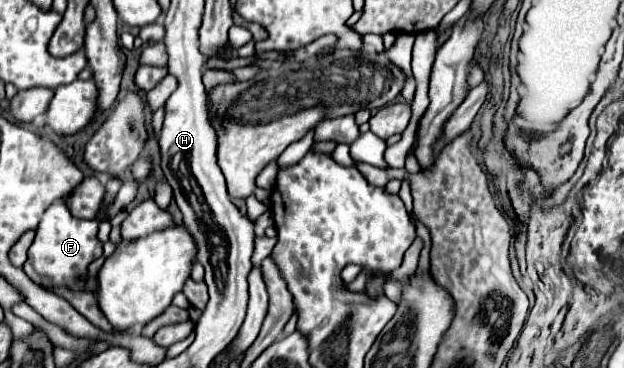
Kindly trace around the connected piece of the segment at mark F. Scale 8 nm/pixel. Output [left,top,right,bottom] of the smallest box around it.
[27,200,103,294]

